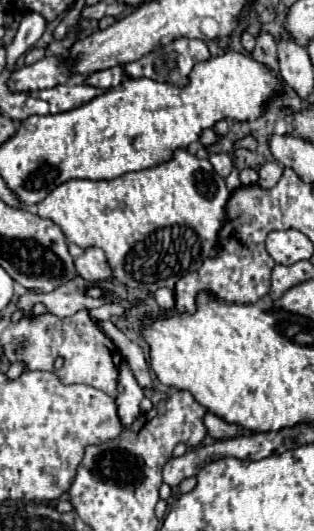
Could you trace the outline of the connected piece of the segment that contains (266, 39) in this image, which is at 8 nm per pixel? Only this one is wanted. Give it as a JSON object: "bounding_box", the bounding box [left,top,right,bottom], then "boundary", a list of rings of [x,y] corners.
{"bounding_box":[252,32,278,72],"boundary":[[[260,32],[260,34],[256,36],[256,48],[252,50],[252,56],[254,56],[258,62],[270,66],[274,72],[278,72],[276,42],[274,42],[274,38],[272,38],[268,32]]]}

